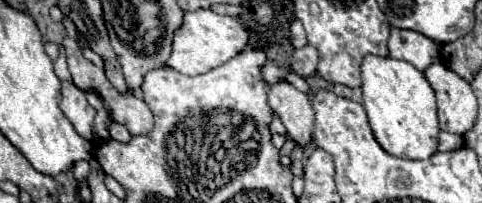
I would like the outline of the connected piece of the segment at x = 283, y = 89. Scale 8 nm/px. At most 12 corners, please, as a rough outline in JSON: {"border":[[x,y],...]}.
{"border":[[287,82],[269,88],[269,106],[287,138],[309,146],[313,106]]}

